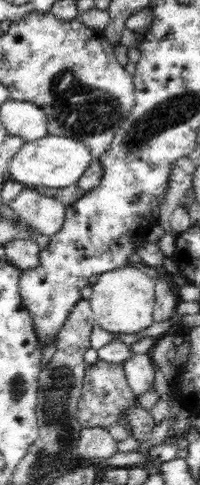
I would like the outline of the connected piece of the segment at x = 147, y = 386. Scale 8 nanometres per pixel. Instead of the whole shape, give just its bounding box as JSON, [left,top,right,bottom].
[122,352,155,396]

